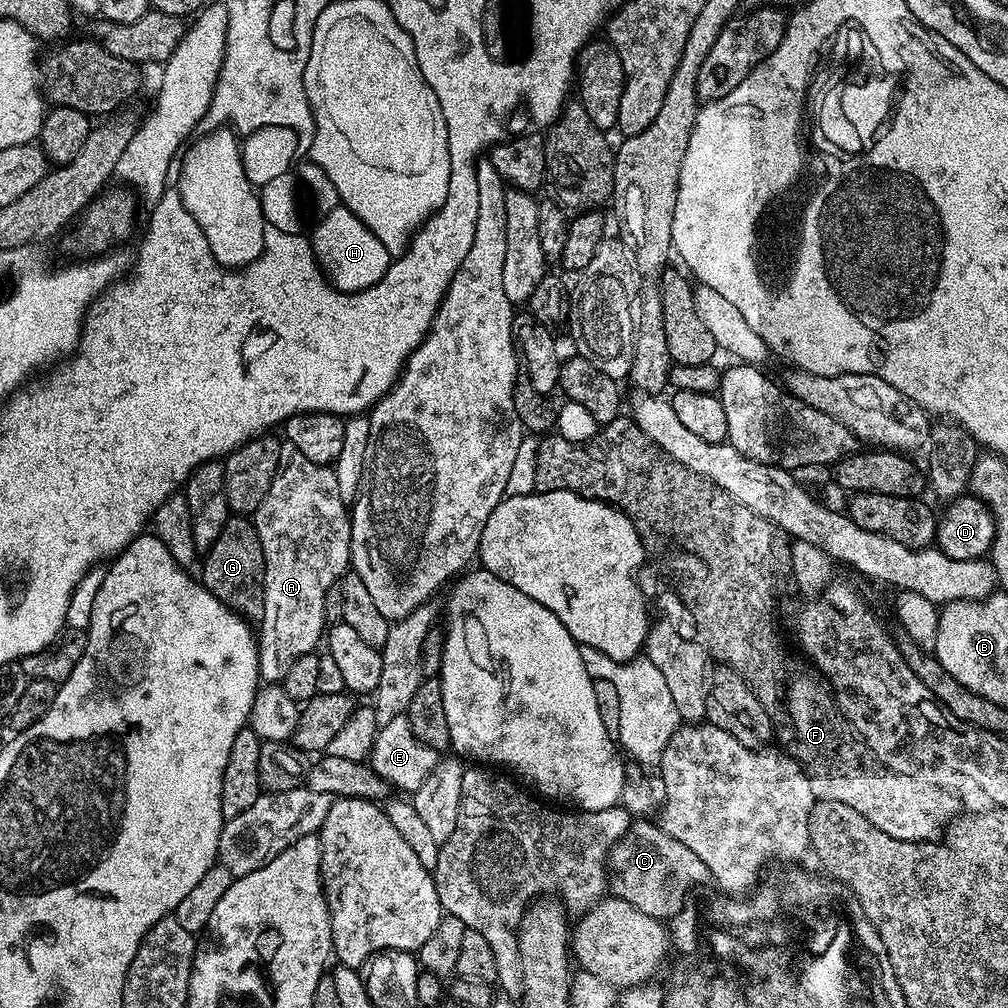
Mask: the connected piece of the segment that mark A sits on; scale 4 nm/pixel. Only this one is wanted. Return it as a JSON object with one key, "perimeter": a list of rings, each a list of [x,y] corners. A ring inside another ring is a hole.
{"perimeter":[[[285,443],[280,450],[280,465],[276,467],[276,473],[270,482],[270,490],[266,490],[266,498],[262,498],[262,502],[257,506],[254,513],[254,523],[264,551],[264,615],[259,617],[258,620],[258,647],[260,649],[258,666],[260,667],[260,678],[264,684],[280,684],[284,679],[286,670],[290,670],[294,658],[302,658],[307,652],[316,652],[318,648],[316,643],[319,640],[321,643],[322,637],[325,635],[324,603],[326,602],[326,590],[330,590],[330,586],[334,586],[349,571],[350,526],[352,521],[349,509],[342,502],[342,494],[338,490],[335,471],[323,464],[310,462],[310,458],[305,458],[301,452],[294,450],[292,444]]]}

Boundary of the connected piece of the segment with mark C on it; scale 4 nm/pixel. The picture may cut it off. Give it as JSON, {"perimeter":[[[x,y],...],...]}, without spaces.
{"perimeter":[[[648,818],[633,819],[632,825],[622,834],[622,838],[613,846],[608,856],[608,870],[610,873],[610,892],[615,899],[630,902],[630,906],[638,906],[642,914],[650,914],[655,920],[668,922],[682,910],[684,904],[689,903],[688,891],[699,884],[709,883],[708,867],[690,846],[682,846],[678,838],[665,832],[659,823]]]}

